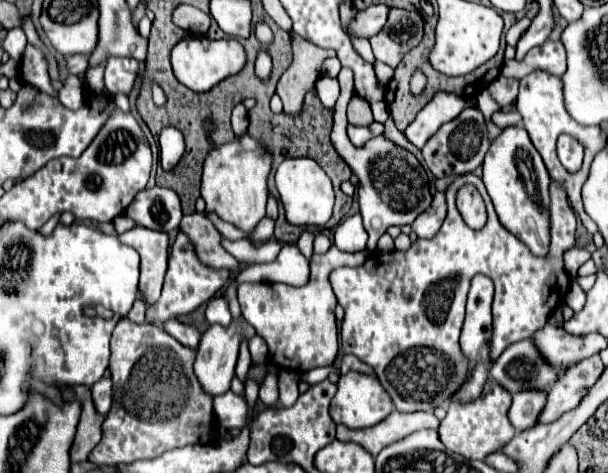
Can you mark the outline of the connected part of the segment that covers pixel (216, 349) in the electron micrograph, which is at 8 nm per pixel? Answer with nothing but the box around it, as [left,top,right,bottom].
[193,322,255,396]

